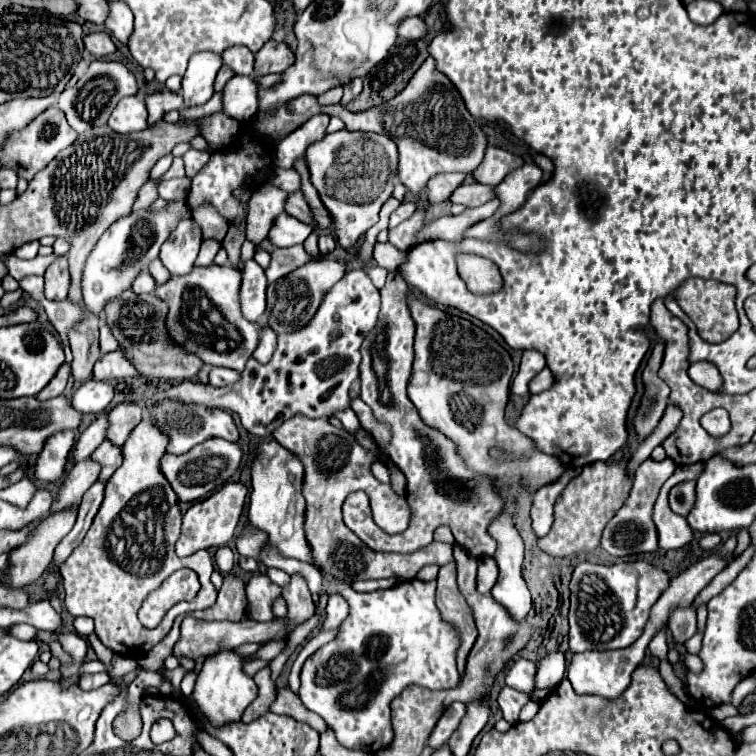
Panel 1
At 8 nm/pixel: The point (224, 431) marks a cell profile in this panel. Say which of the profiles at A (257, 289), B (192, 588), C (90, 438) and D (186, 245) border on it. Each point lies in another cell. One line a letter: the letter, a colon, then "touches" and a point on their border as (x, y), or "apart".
A: apart
B: apart
C: apart
D: apart

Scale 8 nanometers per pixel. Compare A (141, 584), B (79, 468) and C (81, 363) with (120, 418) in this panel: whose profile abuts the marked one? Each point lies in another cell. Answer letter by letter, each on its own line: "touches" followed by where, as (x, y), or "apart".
A: touches (133, 429)
B: apart
C: apart

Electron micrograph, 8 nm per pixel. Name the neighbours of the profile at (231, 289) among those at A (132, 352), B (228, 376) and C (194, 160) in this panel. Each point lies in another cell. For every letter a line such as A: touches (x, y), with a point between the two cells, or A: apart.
A: touches (167, 334)
B: touches (228, 367)
C: apart

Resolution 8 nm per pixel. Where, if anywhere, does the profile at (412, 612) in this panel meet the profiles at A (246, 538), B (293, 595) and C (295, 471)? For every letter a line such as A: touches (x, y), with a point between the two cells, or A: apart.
A: touches (259, 551)
B: touches (305, 581)
C: touches (288, 556)

